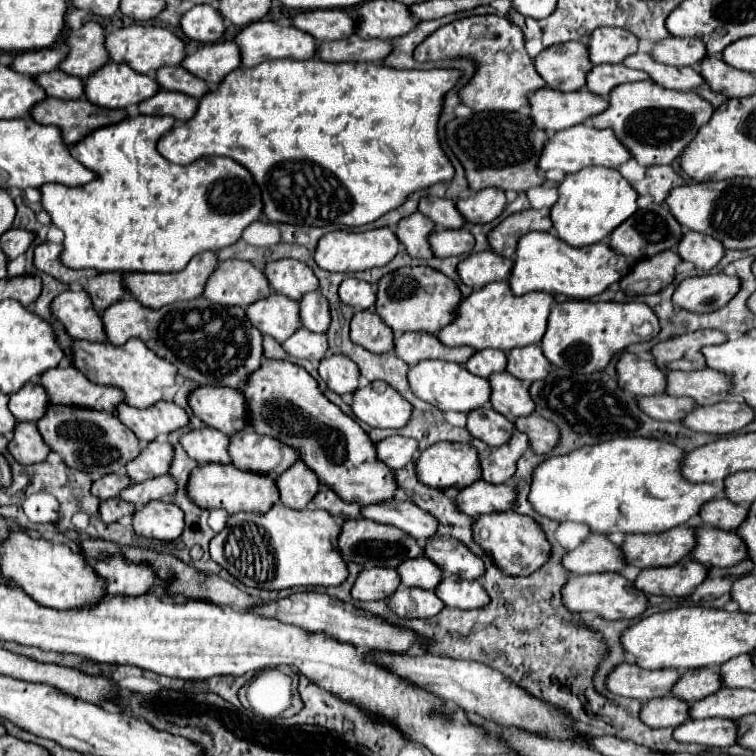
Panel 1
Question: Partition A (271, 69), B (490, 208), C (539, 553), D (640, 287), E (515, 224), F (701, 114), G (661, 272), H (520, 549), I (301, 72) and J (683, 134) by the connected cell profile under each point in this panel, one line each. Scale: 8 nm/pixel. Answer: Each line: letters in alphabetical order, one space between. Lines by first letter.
A I
B
C H
D G
E
F J

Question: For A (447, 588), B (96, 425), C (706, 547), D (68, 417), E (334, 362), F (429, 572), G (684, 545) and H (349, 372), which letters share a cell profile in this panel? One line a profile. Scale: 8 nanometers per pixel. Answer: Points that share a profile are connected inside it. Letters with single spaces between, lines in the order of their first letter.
A
B D
C
E H
F
G

